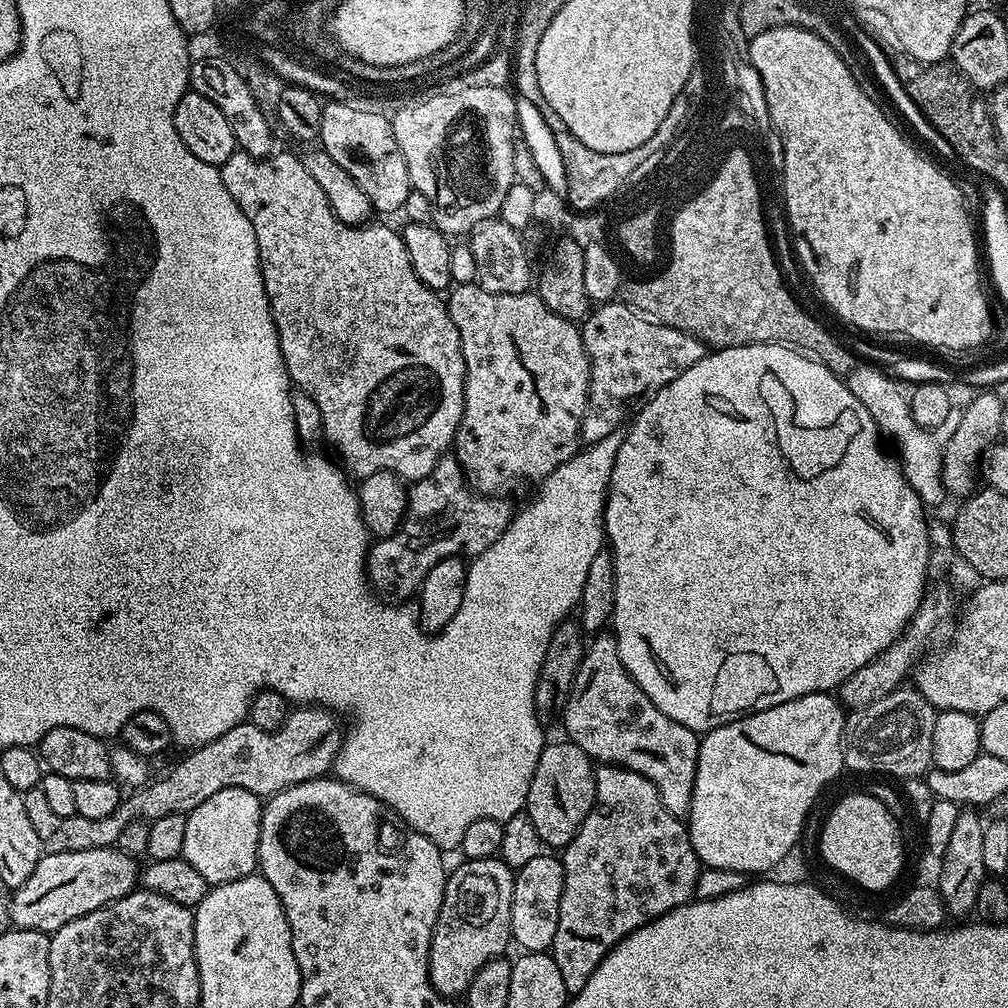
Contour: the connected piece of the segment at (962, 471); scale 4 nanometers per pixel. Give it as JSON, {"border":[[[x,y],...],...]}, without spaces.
{"border":[[[996,390],[977,391],[976,397],[969,404],[963,405],[962,423],[950,442],[946,444],[946,450],[942,456],[942,480],[945,493],[949,497],[960,496],[967,498],[977,491],[976,479],[982,476],[982,461],[985,459],[989,448],[993,447],[1001,439],[1003,430],[1003,406],[1005,397],[1000,397]]]}

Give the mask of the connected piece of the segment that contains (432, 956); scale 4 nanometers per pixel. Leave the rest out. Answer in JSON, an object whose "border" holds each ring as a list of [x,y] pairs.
{"border":[[[464,860],[444,881],[444,897],[440,907],[440,916],[434,926],[428,955],[428,981],[434,990],[445,998],[463,997],[468,991],[470,982],[486,962],[503,957],[504,952],[513,943],[510,926],[510,902],[512,901],[513,869],[503,860]]]}

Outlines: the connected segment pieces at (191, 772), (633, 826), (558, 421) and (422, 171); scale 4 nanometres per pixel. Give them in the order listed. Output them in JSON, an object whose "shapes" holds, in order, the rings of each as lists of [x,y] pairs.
{"shapes":[[[[296,706],[289,711],[278,730],[258,730],[258,726],[245,722],[234,726],[234,730],[226,730],[226,734],[214,738],[214,742],[191,749],[173,766],[169,776],[161,780],[153,779],[147,786],[128,794],[132,796],[125,795],[118,810],[107,818],[54,814],[41,787],[23,793],[26,818],[30,818],[30,826],[34,826],[34,834],[38,834],[40,847],[45,853],[110,848],[130,822],[151,822],[175,812],[187,814],[202,806],[206,798],[218,794],[218,790],[241,788],[250,790],[255,796],[267,798],[295,784],[327,777],[333,771],[340,743],[344,740],[339,722],[337,713],[329,712],[327,708]]],[[[600,764],[595,773],[594,806],[586,822],[582,822],[580,833],[562,850],[562,902],[558,906],[558,930],[550,949],[570,994],[580,992],[582,986],[586,986],[590,974],[594,974],[609,948],[619,940],[654,918],[689,903],[695,897],[696,879],[702,867],[688,837],[685,821],[662,806],[662,798],[654,782],[616,764]]],[[[457,284],[447,293],[446,303],[448,313],[460,335],[462,358],[464,359],[464,409],[460,425],[456,431],[454,441],[454,455],[460,461],[465,477],[470,481],[471,487],[481,494],[500,494],[507,484],[515,480],[536,480],[543,482],[555,468],[562,466],[578,451],[578,441],[582,436],[584,426],[584,412],[588,409],[588,383],[590,370],[588,355],[580,337],[580,328],[575,323],[550,310],[542,302],[542,298],[535,291],[529,290],[522,294],[494,294],[490,290],[481,288],[479,284]]],[[[474,86],[474,90],[441,91],[441,96],[420,100],[400,108],[391,117],[394,138],[406,158],[406,170],[415,191],[430,198],[434,223],[441,232],[455,238],[471,233],[483,220],[499,217],[500,207],[510,194],[510,186],[517,183],[514,150],[516,137],[516,100],[508,88]]]]}

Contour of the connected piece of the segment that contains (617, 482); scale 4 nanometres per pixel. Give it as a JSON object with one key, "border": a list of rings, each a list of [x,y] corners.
{"border":[[[743,344],[743,345],[742,345],[742,346],[738,346],[738,347],[737,347],[737,348],[721,348],[721,349],[719,349],[719,350],[712,350],[712,351],[709,351],[709,352],[708,352],[708,353],[707,353],[707,354],[705,354],[705,356],[704,356],[704,357],[703,357],[703,358],[702,358],[702,362],[694,362],[694,366],[690,366],[690,370],[686,370],[686,371],[685,371],[685,372],[683,372],[683,373],[682,373],[682,374],[678,374],[678,378],[674,378],[674,382],[670,382],[670,383],[669,383],[669,384],[667,384],[667,385],[666,385],[666,386],[662,386],[662,390],[658,390],[658,394],[654,394],[654,398],[650,398],[650,399],[649,399],[649,400],[648,400],[648,403],[647,403],[647,404],[645,404],[645,405],[644,405],[644,407],[643,407],[643,408],[641,408],[641,409],[639,409],[639,411],[637,411],[637,412],[636,412],[636,413],[635,413],[635,416],[634,416],[634,419],[633,419],[633,420],[632,420],[632,421],[631,421],[631,424],[630,424],[630,427],[629,427],[629,428],[628,428],[628,429],[627,429],[627,431],[625,431],[625,432],[624,432],[624,441],[623,441],[623,442],[622,442],[622,446],[621,446],[621,447],[620,447],[620,449],[619,449],[619,450],[618,450],[618,458],[617,458],[617,459],[616,459],[616,461],[615,461],[615,462],[614,462],[614,466],[613,466],[613,467],[612,467],[612,473],[611,473],[611,474],[610,474],[610,482],[609,482],[609,483],[608,483],[608,497],[606,497],[606,499],[605,499],[605,500],[604,500],[604,535],[605,535],[605,537],[606,537],[606,540],[607,540],[607,543],[608,543],[608,544],[609,544],[609,545],[610,545],[610,551],[611,551],[611,553],[612,553],[612,565],[613,565],[613,566],[614,566],[614,570],[615,570],[615,571],[616,571],[616,601],[615,601],[615,602],[614,602],[614,610],[613,610],[613,611],[612,611],[612,619],[611,619],[611,621],[610,621],[610,624],[611,624],[611,627],[613,627],[613,626],[614,626],[614,627],[616,627],[616,629],[614,629],[614,635],[615,635],[615,637],[616,637],[616,645],[617,645],[617,646],[618,646],[618,654],[619,654],[619,655],[620,655],[620,657],[621,657],[621,658],[622,658],[622,662],[623,662],[623,663],[624,663],[624,665],[625,665],[625,666],[626,666],[626,670],[627,670],[627,671],[628,671],[628,673],[630,673],[630,675],[631,675],[631,676],[632,676],[632,677],[633,677],[633,678],[634,678],[634,682],[638,682],[638,686],[639,686],[639,687],[640,687],[640,688],[641,688],[641,690],[642,690],[642,691],[644,691],[644,693],[645,693],[645,694],[646,694],[646,698],[650,698],[650,702],[654,702],[654,706],[658,706],[658,710],[662,710],[662,714],[666,714],[666,718],[670,718],[670,719],[671,719],[671,720],[673,720],[673,721],[674,721],[674,722],[678,722],[678,723],[679,723],[679,724],[681,724],[681,725],[682,725],[682,726],[686,726],[686,727],[687,727],[687,728],[688,728],[688,729],[689,729],[689,730],[691,730],[691,731],[692,731],[692,732],[694,732],[694,733],[697,733],[697,734],[703,734],[703,733],[706,733],[706,732],[709,732],[709,731],[710,731],[710,730],[714,730],[714,729],[715,729],[715,728],[717,728],[717,727],[718,727],[718,726],[722,726],[722,725],[723,725],[723,724],[728,724],[728,723],[730,723],[730,722],[731,722],[731,721],[732,721],[732,720],[735,720],[735,719],[737,719],[737,718],[739,718],[739,717],[741,717],[741,716],[743,716],[743,715],[745,715],[745,714],[747,714],[747,713],[750,713],[750,712],[761,712],[761,711],[762,711],[762,710],[766,710],[766,709],[767,709],[767,708],[773,708],[773,707],[774,707],[774,706],[778,706],[778,705],[779,705],[779,704],[785,704],[785,703],[786,703],[786,702],[790,702],[790,701],[791,701],[791,700],[793,700],[793,699],[794,699],[794,698],[802,698],[802,697],[803,697],[803,696],[805,696],[805,695],[806,695],[806,694],[814,694],[814,693],[815,693],[815,692],[832,692],[832,691],[833,691],[833,690],[836,690],[836,689],[839,689],[839,686],[840,686],[840,684],[841,684],[841,683],[842,683],[842,682],[846,682],[846,678],[850,678],[850,674],[854,674],[854,670],[858,670],[858,669],[859,669],[859,668],[861,668],[861,667],[862,667],[862,666],[866,666],[866,662],[870,662],[870,661],[871,661],[871,660],[874,660],[874,659],[876,659],[876,656],[877,656],[877,655],[878,655],[878,654],[882,654],[882,650],[886,650],[886,649],[887,649],[887,648],[889,648],[889,647],[890,647],[890,646],[891,646],[891,644],[893,644],[893,642],[895,642],[895,641],[896,641],[896,640],[897,640],[897,639],[898,639],[898,637],[899,637],[899,636],[900,636],[900,635],[901,635],[901,634],[902,634],[902,633],[904,633],[904,630],[905,630],[905,628],[907,628],[907,626],[908,626],[908,624],[909,624],[909,622],[911,622],[911,620],[912,620],[912,616],[913,616],[913,615],[914,615],[914,613],[916,613],[916,612],[917,612],[917,610],[919,610],[919,609],[920,609],[920,601],[921,601],[921,600],[923,600],[923,598],[924,598],[924,593],[925,593],[925,591],[926,591],[926,585],[927,585],[927,584],[928,584],[928,583],[929,583],[929,579],[928,579],[928,526],[929,526],[929,521],[928,521],[928,520],[927,520],[927,519],[925,519],[925,520],[924,520],[924,512],[926,512],[926,505],[925,505],[925,504],[924,504],[924,503],[922,503],[922,502],[921,502],[921,500],[920,500],[920,499],[919,499],[919,498],[918,498],[918,494],[917,494],[917,493],[916,493],[916,492],[915,492],[915,490],[913,490],[913,489],[912,489],[912,487],[910,487],[910,485],[908,485],[908,479],[906,479],[906,478],[905,478],[905,477],[904,477],[904,470],[903,470],[903,467],[901,467],[901,465],[900,465],[900,464],[899,464],[899,463],[897,463],[897,461],[896,461],[896,460],[895,460],[895,459],[893,459],[893,457],[892,457],[892,460],[893,460],[893,461],[892,461],[892,460],[891,460],[891,458],[890,458],[890,457],[888,457],[888,456],[887,456],[887,454],[886,454],[886,453],[884,453],[884,452],[883,452],[883,450],[882,450],[882,449],[880,449],[880,440],[881,440],[881,441],[882,441],[882,433],[881,433],[881,431],[880,431],[880,429],[879,429],[879,428],[877,428],[877,427],[876,427],[876,423],[875,423],[875,422],[874,422],[874,418],[870,418],[870,413],[868,413],[868,412],[867,412],[867,410],[866,410],[866,406],[862,406],[862,402],[861,402],[861,401],[860,401],[860,400],[859,400],[859,399],[858,399],[858,398],[854,398],[854,394],[850,394],[850,390],[849,390],[849,389],[848,389],[848,385],[847,385],[847,383],[845,383],[845,381],[844,381],[844,380],[843,380],[843,379],[841,379],[841,377],[839,377],[839,376],[835,376],[835,374],[834,374],[834,373],[832,373],[832,372],[831,372],[831,371],[830,371],[830,370],[829,370],[829,368],[827,368],[827,367],[826,367],[826,365],[825,365],[825,364],[821,364],[821,363],[820,363],[820,361],[819,361],[819,360],[813,360],[813,359],[812,359],[812,357],[811,357],[811,356],[809,356],[809,355],[807,355],[807,354],[805,354],[805,353],[802,353],[802,352],[798,352],[798,351],[796,351],[796,349],[794,349],[794,348],[788,348],[788,347],[786,347],[786,345],[784,345],[784,344]]]}

